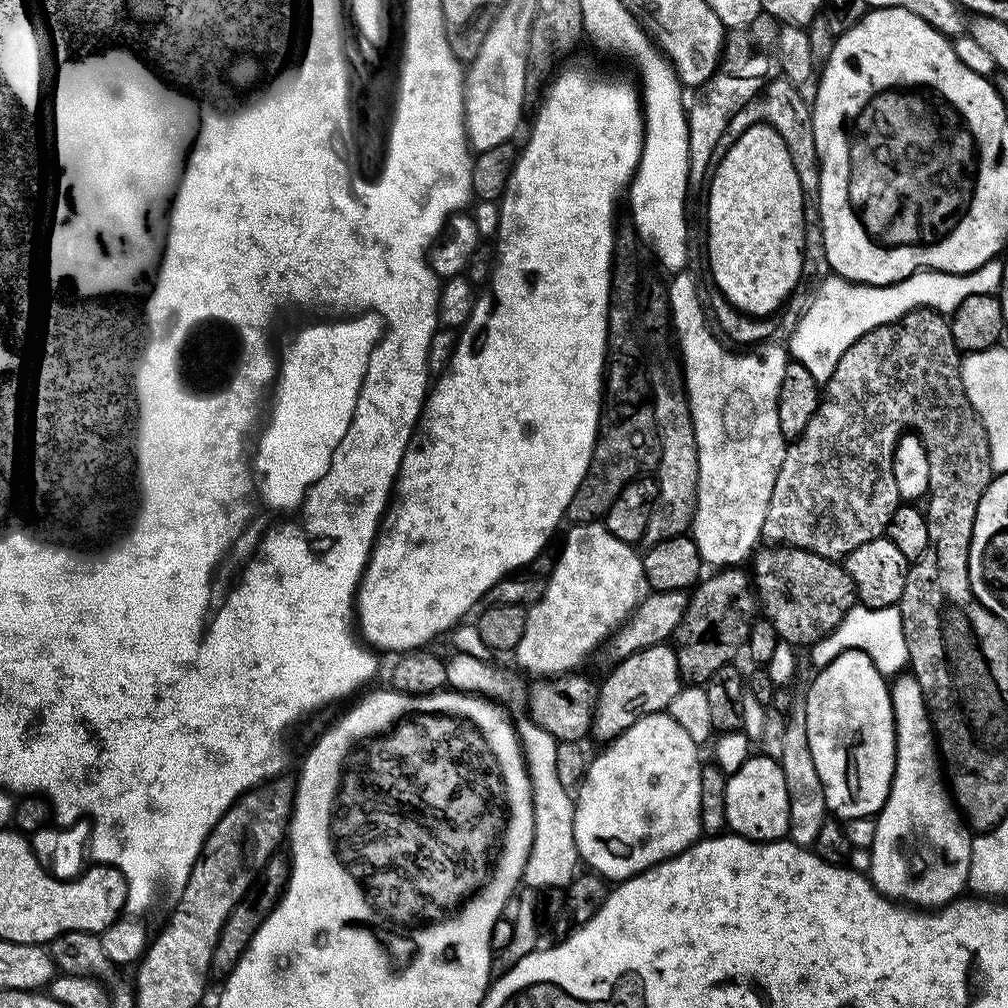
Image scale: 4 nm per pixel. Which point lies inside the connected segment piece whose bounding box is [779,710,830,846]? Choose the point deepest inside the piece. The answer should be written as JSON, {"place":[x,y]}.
{"place":[808,811]}

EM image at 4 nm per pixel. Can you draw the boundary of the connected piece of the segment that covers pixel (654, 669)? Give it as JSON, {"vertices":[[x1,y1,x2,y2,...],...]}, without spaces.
{"vertices":[[665,642,644,648,633,656,625,656,620,665,599,685,600,698,590,733,591,739,611,742,624,735,634,722,655,712,664,712,670,706,674,694,682,686,676,649]]}

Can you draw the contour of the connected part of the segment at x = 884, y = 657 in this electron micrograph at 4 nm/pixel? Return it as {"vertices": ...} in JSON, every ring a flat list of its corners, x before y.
{"vertices":[[857,606,851,608,842,618,842,622,830,635,814,645,811,649,812,660,816,666,823,666,834,662,838,654,858,650,864,652,874,662,874,666,886,678,895,678,909,667,908,643,904,637,904,619,899,607,865,608]]}

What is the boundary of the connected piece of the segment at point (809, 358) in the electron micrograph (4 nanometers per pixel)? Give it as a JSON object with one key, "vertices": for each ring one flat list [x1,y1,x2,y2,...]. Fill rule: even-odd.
{"vertices":[[1000,262,982,266,977,272,968,272,965,276,925,270,887,286,853,284,849,280,831,278,817,290,808,313,800,320,800,329,793,334,792,341,787,341,786,347,795,363,806,366,817,382,826,382,834,374,840,359,868,332,895,324,907,312,931,310,951,314,966,302,966,298,995,293,1005,270,1005,265]]}

